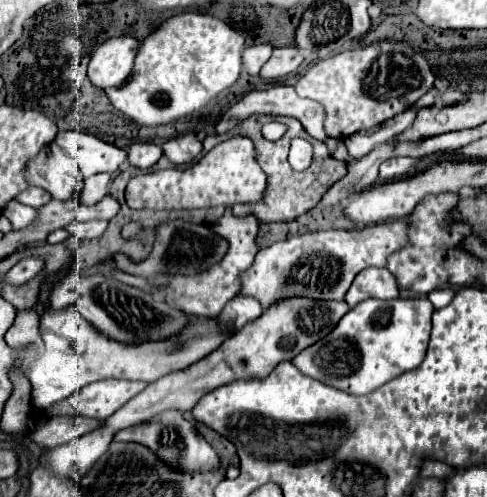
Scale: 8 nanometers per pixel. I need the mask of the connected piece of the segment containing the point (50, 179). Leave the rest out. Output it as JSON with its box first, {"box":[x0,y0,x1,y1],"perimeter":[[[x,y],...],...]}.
{"box":[26,143,82,199],"perimeter":[[[50,143],[28,163],[26,179],[30,185],[46,189],[54,199],[74,199],[82,187],[82,175],[76,161],[56,143]]]}

